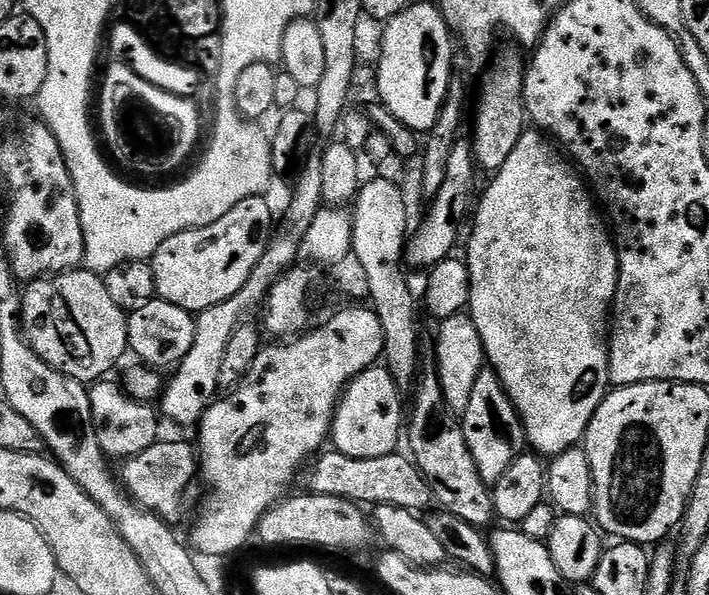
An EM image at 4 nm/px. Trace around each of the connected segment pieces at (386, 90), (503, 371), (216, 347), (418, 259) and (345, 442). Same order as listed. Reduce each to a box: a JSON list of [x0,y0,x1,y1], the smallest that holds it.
[[374,2,454,134],[466,130,620,458],[158,158,323,425],[404,142,478,270],[330,366,406,458]]

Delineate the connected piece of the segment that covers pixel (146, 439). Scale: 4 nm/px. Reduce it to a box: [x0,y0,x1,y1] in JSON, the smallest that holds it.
[88,378,162,462]

